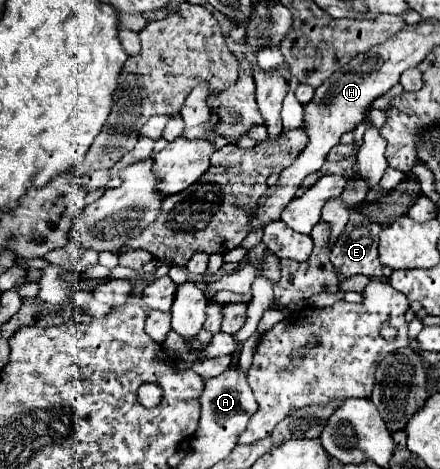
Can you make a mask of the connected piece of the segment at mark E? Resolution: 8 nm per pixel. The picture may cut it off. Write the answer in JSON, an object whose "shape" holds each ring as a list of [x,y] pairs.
{"shape":[[[370,221],[362,225],[348,223],[332,249],[332,265],[346,277],[356,273],[366,277],[390,277],[392,269],[386,269],[378,259],[380,229],[378,223]]]}

